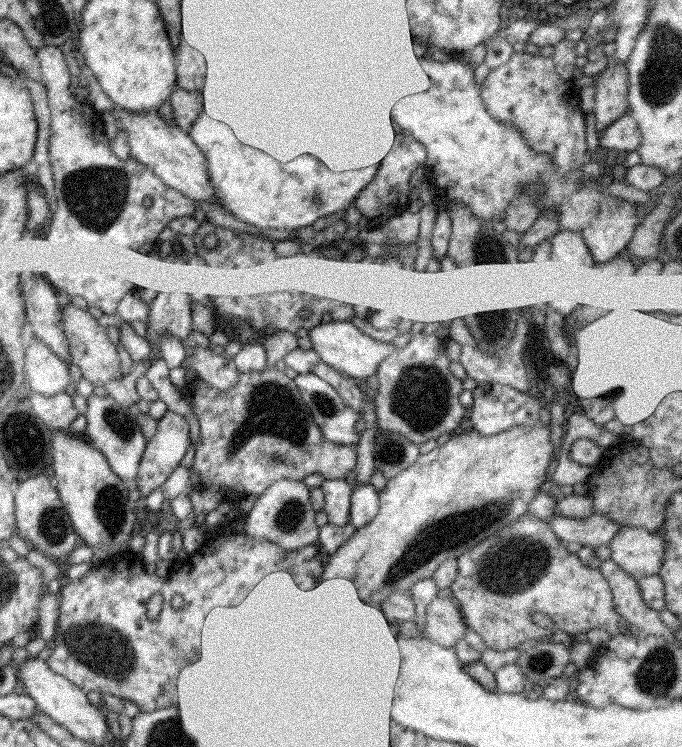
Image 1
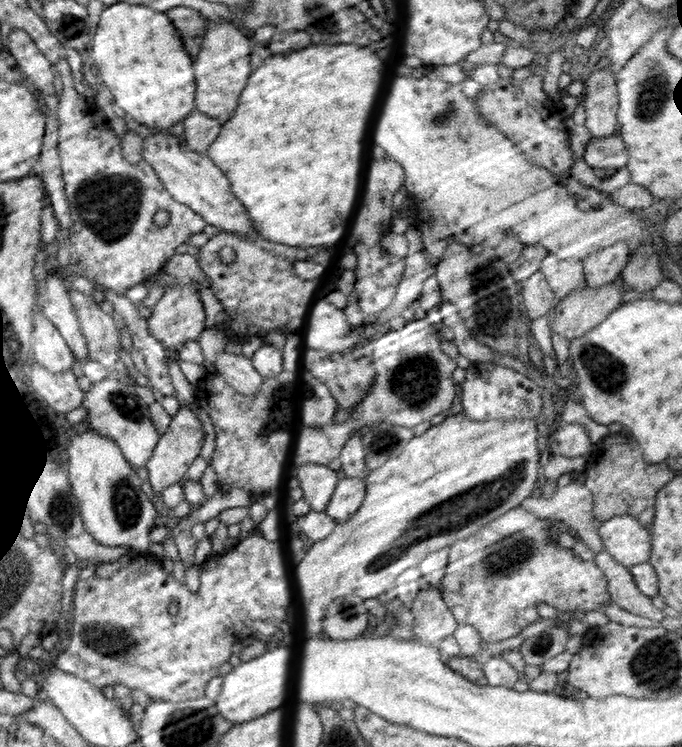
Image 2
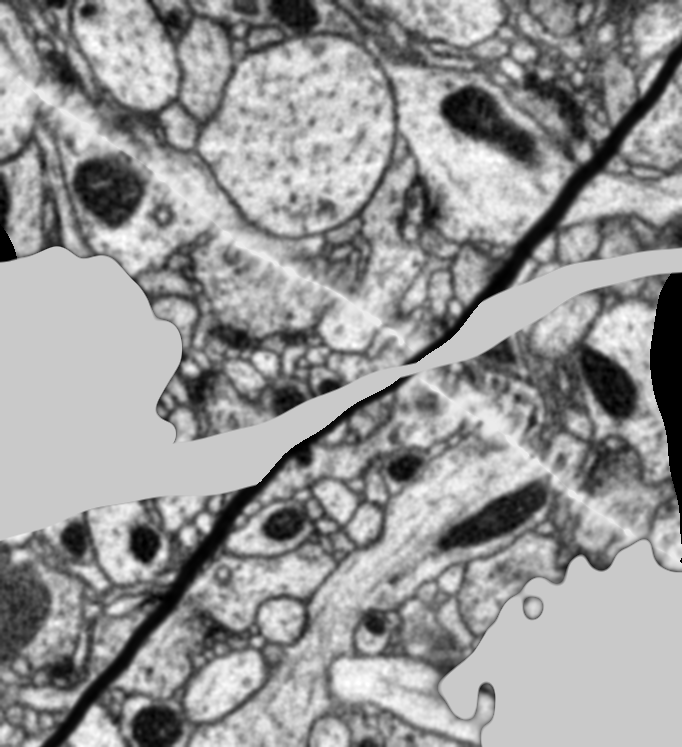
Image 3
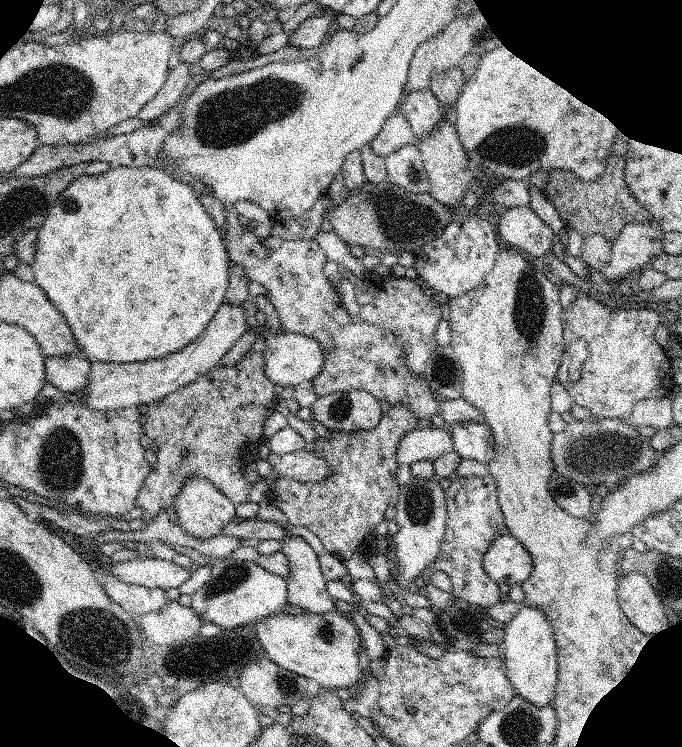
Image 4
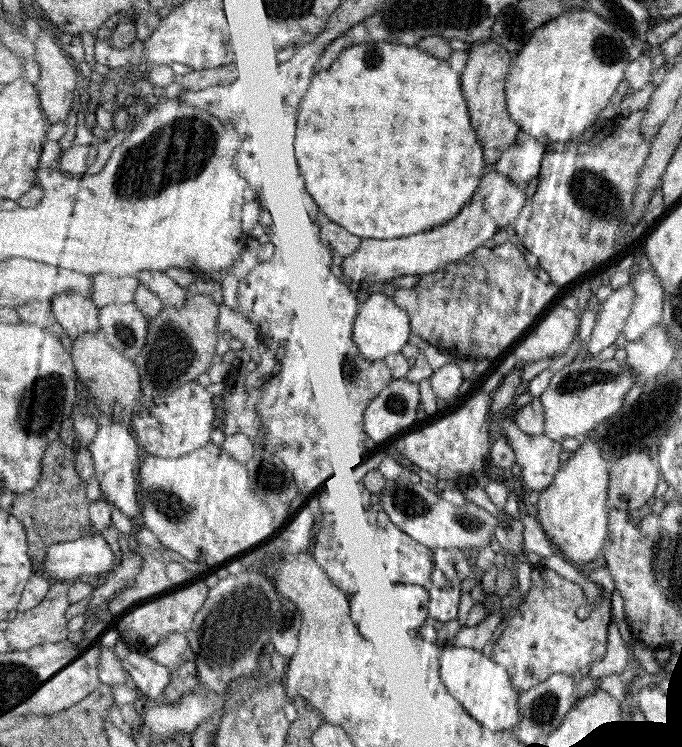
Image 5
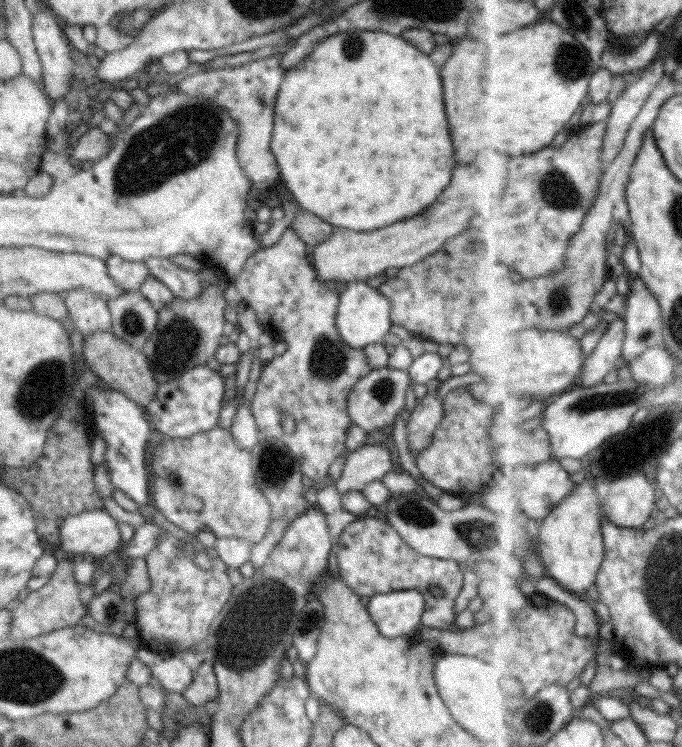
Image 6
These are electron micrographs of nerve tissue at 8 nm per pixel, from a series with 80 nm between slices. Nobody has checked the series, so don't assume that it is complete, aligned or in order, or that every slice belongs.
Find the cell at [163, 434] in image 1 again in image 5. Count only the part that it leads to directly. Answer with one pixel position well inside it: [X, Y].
[537, 458]

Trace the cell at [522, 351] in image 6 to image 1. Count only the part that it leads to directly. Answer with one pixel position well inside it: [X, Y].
[170, 312]

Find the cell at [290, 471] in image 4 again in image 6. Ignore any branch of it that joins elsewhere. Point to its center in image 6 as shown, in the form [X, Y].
[423, 421]

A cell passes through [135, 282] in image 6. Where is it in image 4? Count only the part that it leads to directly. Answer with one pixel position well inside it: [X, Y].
[396, 132]

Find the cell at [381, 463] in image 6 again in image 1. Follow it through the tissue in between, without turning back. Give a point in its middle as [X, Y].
[337, 494]

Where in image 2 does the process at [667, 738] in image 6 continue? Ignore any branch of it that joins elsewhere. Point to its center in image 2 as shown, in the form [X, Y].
[46, 716]

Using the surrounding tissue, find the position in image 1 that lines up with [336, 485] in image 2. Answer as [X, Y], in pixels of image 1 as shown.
[352, 499]

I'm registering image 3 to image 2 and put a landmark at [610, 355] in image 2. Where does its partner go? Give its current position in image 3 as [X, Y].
[605, 361]

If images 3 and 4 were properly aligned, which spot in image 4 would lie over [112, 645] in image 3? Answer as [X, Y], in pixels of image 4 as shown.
[392, 720]

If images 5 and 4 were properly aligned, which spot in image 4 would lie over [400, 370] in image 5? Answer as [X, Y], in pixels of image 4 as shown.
[309, 400]

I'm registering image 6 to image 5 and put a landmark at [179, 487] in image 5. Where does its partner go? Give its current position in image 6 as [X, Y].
[186, 463]

